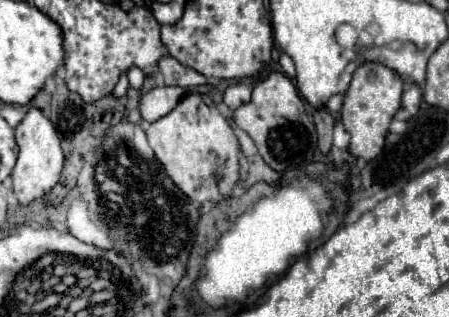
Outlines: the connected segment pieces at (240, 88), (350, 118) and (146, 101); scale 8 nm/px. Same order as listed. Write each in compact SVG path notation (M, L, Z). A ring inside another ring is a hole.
M232 84L232 86L228 86L226 90L224 90L224 104L228 106L228 108L232 108L232 110L236 110L238 106L242 106L244 102L248 102L250 100L250 96L252 96L252 90L248 88L248 86L244 86L244 84Z
M364 62L356 68L342 104L342 122L346 130L352 134L350 152L354 156L372 160L382 152L390 120L400 108L402 92L404 92L404 80L398 76L398 72L390 70L382 62Z
M156 86L152 88L150 92L142 94L140 98L140 114L142 114L142 120L146 124L166 116L166 112L170 112L178 100L184 96L184 88L178 88L178 86Z

